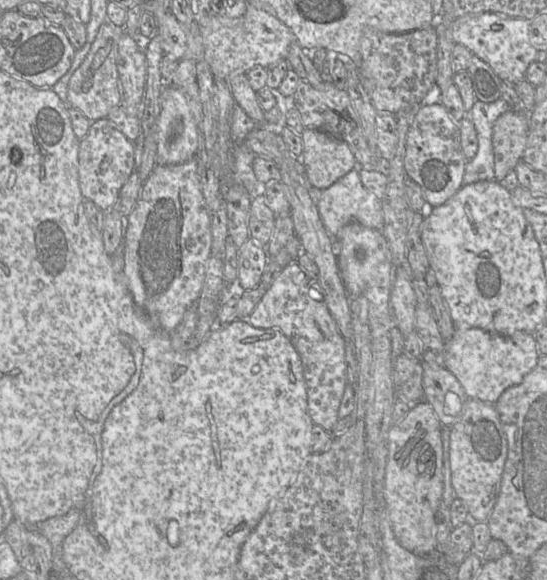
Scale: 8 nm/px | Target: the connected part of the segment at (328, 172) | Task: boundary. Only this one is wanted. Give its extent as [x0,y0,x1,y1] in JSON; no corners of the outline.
[300,128,358,190]

